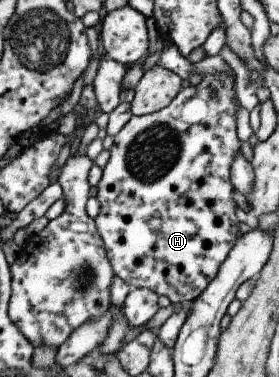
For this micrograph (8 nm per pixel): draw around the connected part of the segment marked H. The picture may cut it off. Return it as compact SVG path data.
M221 72L221 74L202 74L201 80L195 86L182 88L177 92L175 98L161 110L143 115L131 115L127 124L113 136L113 144L108 149L109 158L101 170L100 180L96 184L95 198L99 202L99 214L93 218L97 234L101 237L107 260L109 260L114 276L121 278L130 288L145 287L158 296L165 296L170 304L181 304L197 298L204 288L213 280L221 262L225 260L231 246L237 240L239 221L235 216L235 202L233 202L233 185L229 178L229 168L237 152L239 151L240 140L236 135L234 74Z

